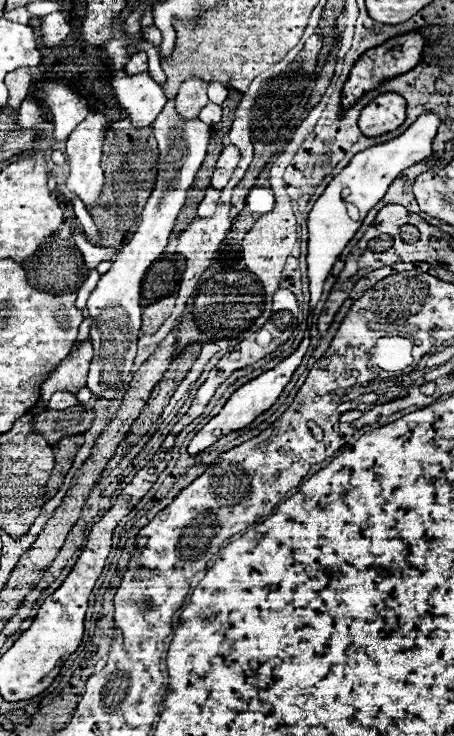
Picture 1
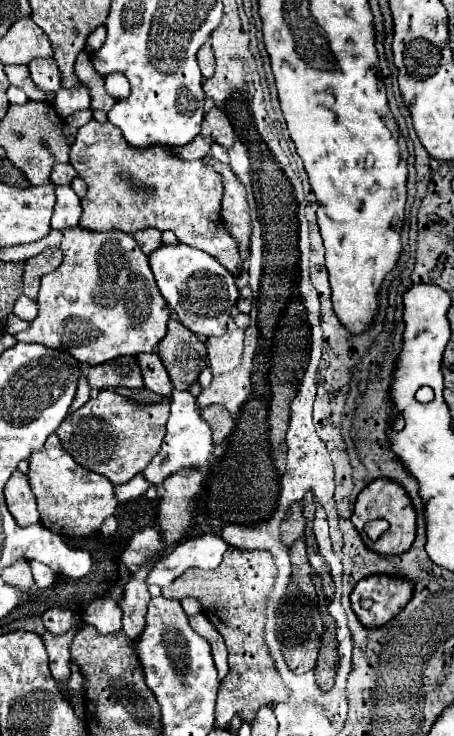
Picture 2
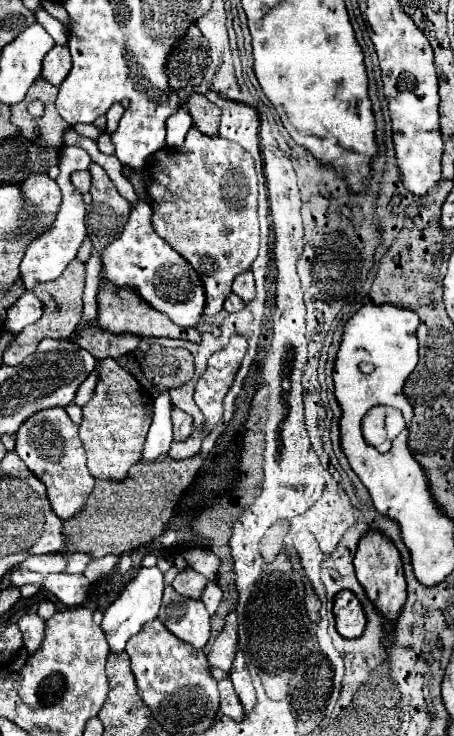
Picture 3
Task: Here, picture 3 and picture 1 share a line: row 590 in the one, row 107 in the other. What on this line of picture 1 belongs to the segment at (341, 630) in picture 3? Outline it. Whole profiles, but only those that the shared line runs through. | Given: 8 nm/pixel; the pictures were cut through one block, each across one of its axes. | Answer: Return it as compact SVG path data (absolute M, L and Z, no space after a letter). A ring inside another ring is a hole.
M410 32L410 34L390 38L382 46L366 50L360 56L360 60L356 62L356 66L352 66L352 70L348 74L348 80L344 84L344 90L342 90L344 110L348 110L348 106L352 106L352 102L356 102L356 98L362 98L368 90L374 90L374 86L380 86L380 82L386 82L386 78L392 78L396 74L404 74L404 72L412 70L412 66L416 66L420 62L422 48L424 48L422 34L420 32Z

